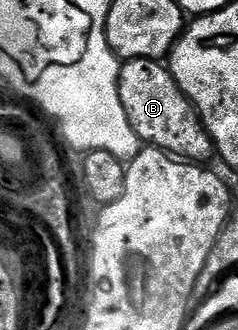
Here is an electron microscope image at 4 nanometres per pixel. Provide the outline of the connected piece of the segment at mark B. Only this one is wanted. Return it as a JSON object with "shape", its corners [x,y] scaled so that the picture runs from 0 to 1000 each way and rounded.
{"shape":[[[647,176],[534,179],[504,206],[504,300],[592,433],[828,497],[870,494],[870,479],[895,476],[899,445],[874,391],[685,185]]]}

